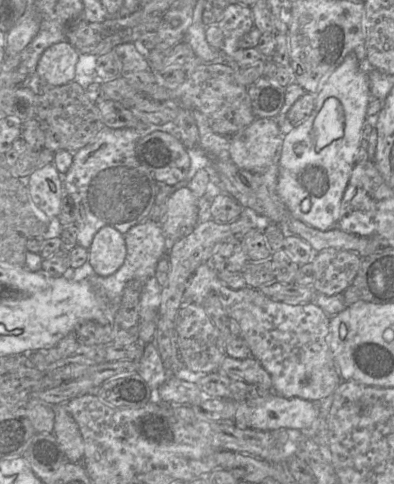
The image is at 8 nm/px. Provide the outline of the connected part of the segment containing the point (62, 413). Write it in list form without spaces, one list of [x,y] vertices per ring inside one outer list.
[[[55,405],[53,411],[55,418],[52,434],[66,459],[72,463],[82,462],[84,443],[76,423],[66,410],[66,405]]]

